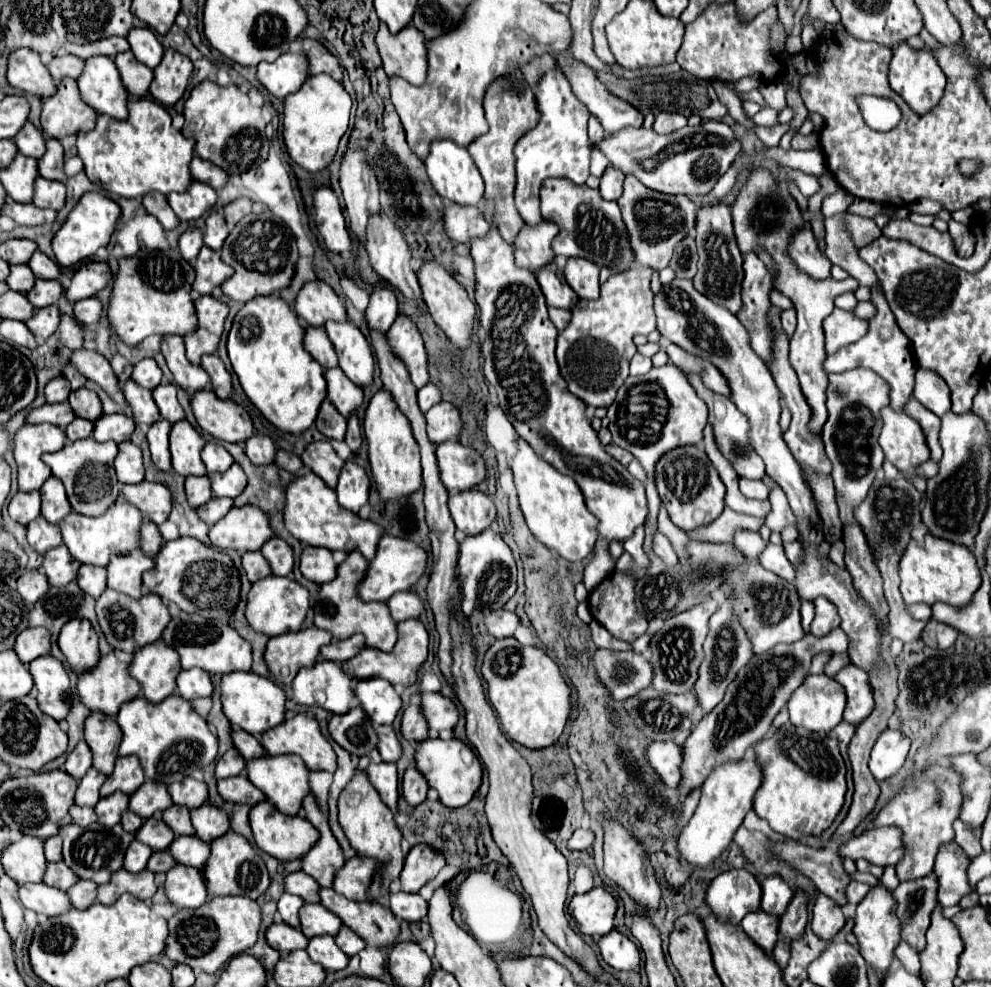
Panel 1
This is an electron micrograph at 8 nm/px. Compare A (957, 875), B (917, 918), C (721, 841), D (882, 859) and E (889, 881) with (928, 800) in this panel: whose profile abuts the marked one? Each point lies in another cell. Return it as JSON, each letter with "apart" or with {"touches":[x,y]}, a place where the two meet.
{"A":{"touches":[938,852]},"B":{"touches":[917,878]},"C":"apart","D":{"touches":[901,838]},"E":{"touches":[896,874]}}

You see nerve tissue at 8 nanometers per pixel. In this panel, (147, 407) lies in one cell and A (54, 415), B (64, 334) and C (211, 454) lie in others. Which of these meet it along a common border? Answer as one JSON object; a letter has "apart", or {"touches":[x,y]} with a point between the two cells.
{"A":"apart","B":"apart","C":"apart"}

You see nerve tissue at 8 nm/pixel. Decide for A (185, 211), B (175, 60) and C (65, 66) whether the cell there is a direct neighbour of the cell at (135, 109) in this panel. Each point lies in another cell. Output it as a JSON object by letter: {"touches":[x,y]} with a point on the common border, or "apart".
{"A":{"touches":[181,191]},"B":{"touches":[159,103]},"C":"apart"}

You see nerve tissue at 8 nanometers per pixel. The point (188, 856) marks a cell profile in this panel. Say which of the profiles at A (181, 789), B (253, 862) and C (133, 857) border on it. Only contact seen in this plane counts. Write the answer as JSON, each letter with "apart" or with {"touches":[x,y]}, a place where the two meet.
{"A":"apart","B":{"touches":[208,856]},"C":"apart"}

